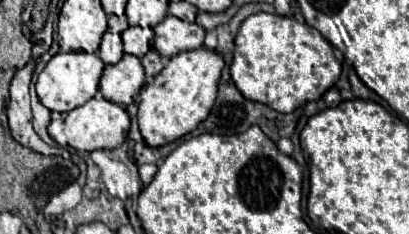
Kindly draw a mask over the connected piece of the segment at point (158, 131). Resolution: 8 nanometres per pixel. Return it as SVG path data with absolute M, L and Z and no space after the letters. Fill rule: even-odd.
M204 47L182 51L172 57L166 67L142 87L138 103L138 125L148 147L156 149L172 143L194 131L208 117L216 99L222 67L224 61L216 51L208 51Z

